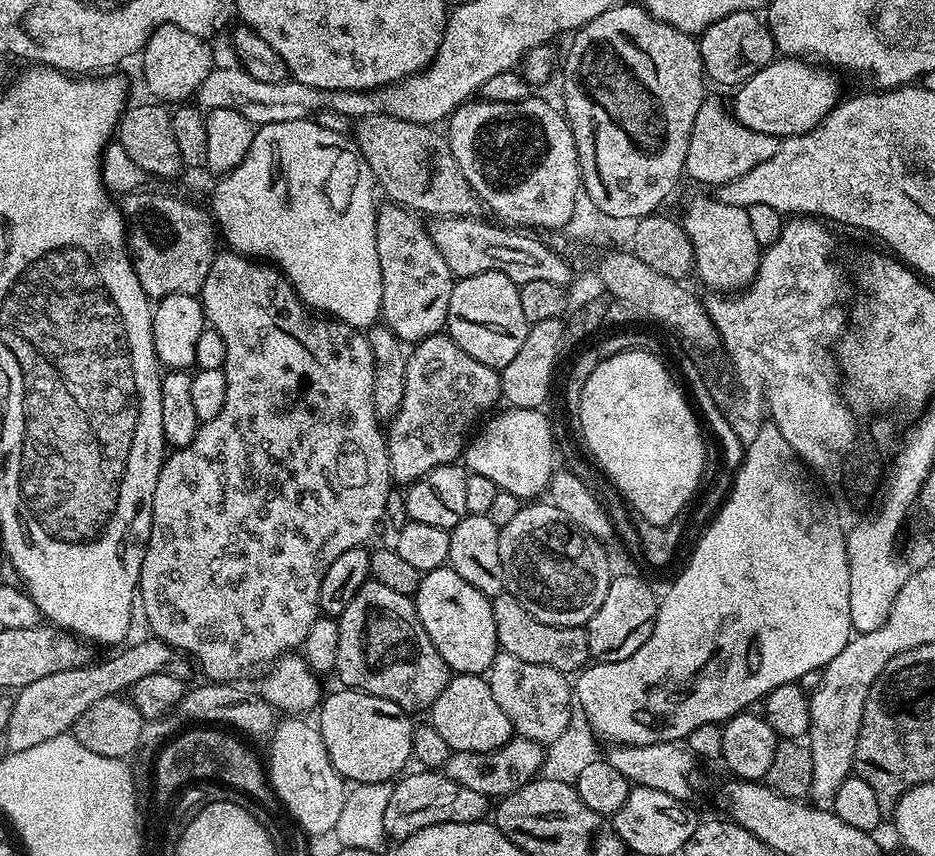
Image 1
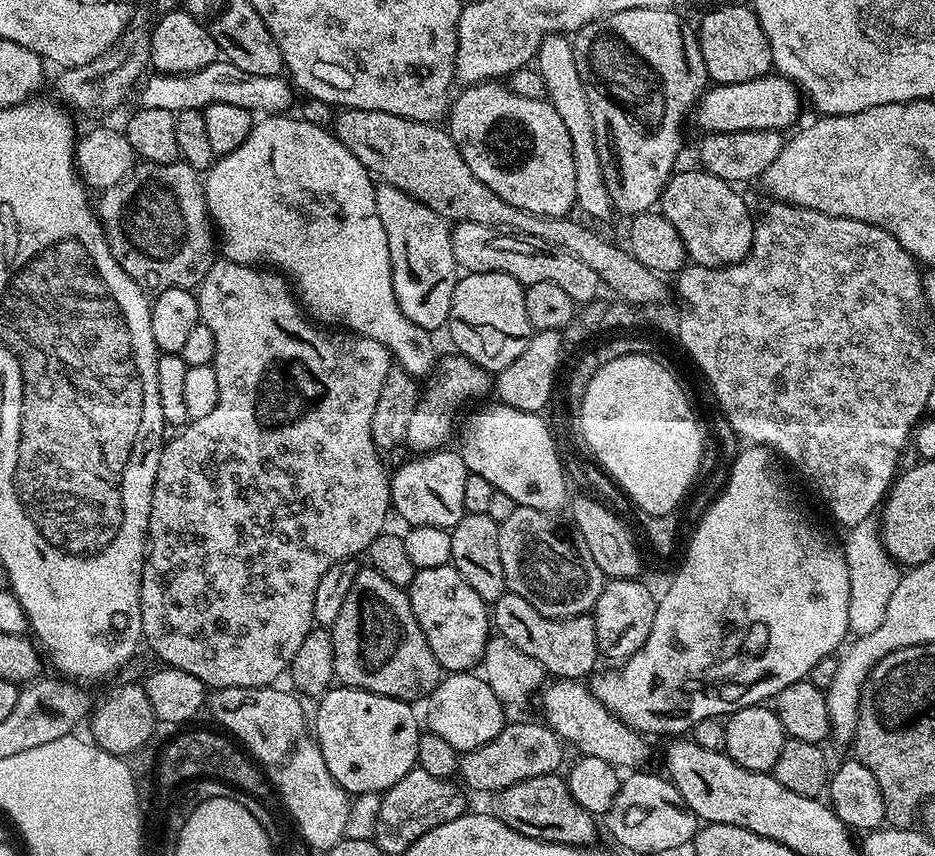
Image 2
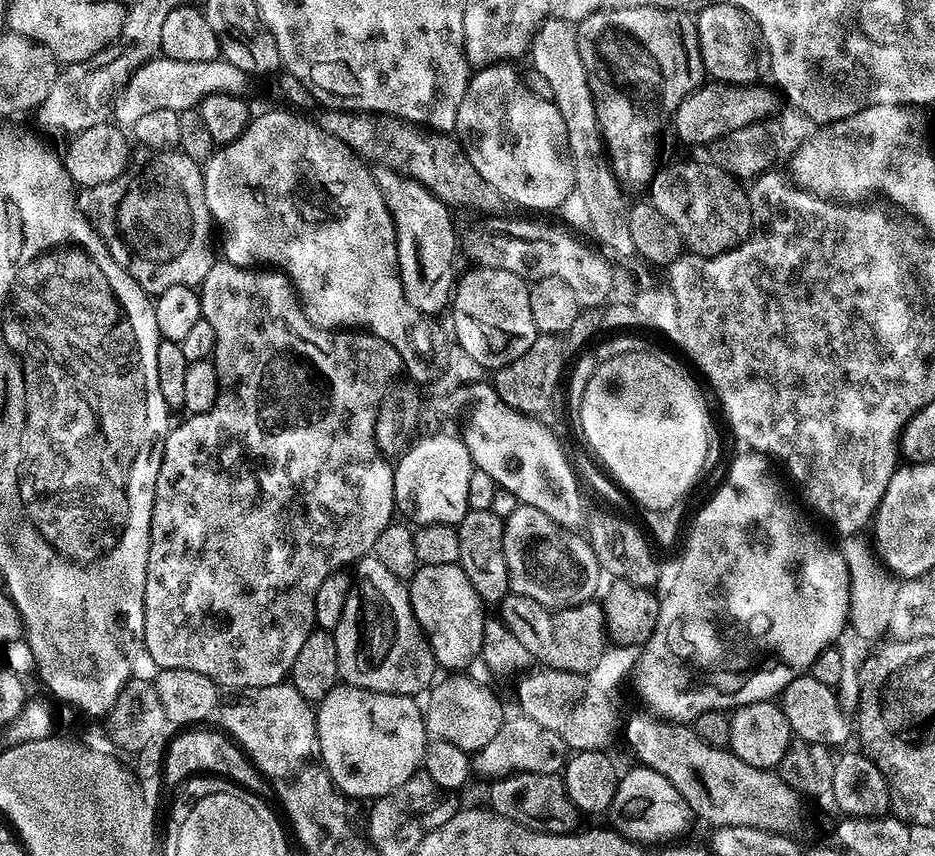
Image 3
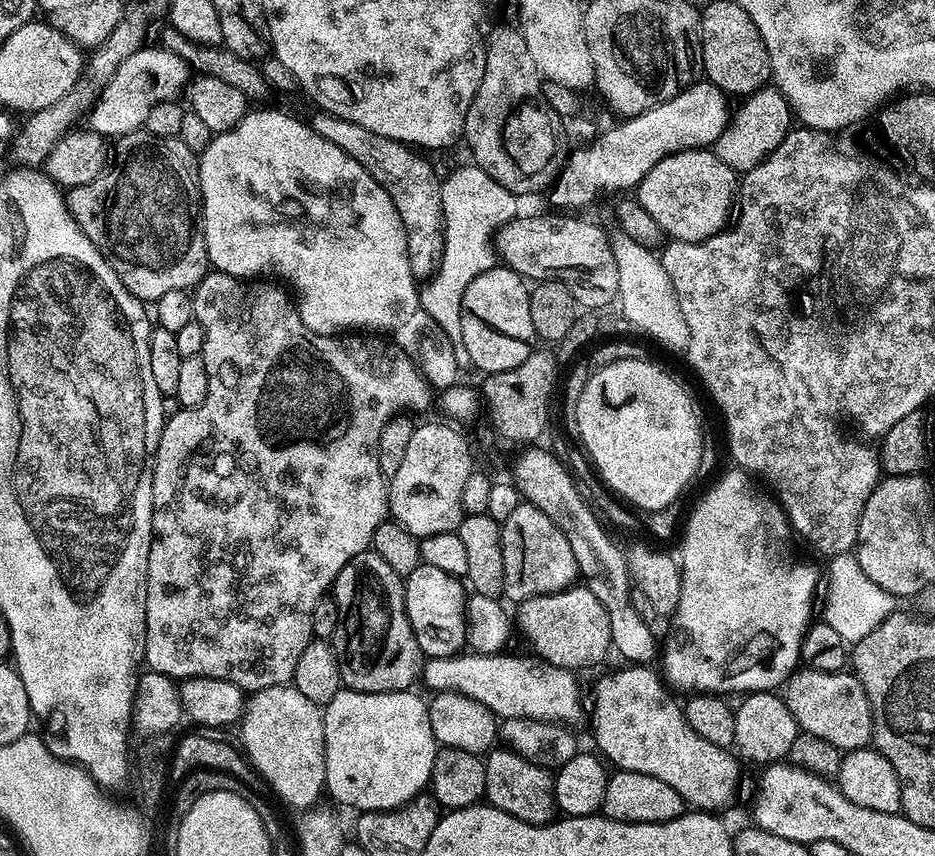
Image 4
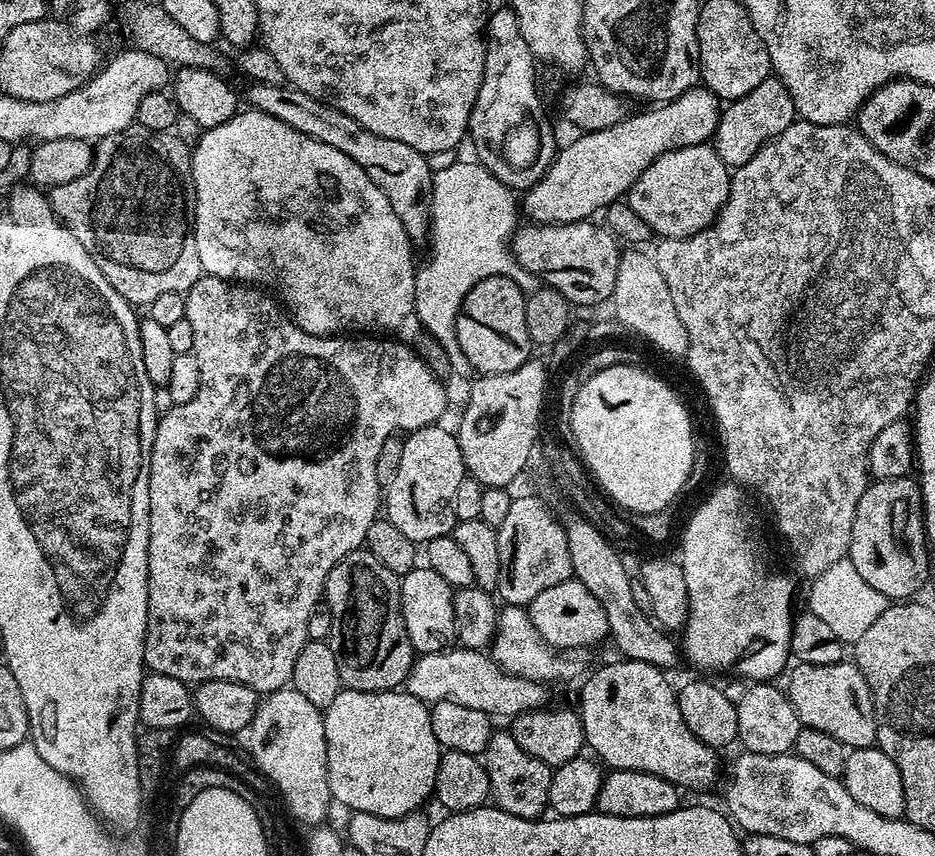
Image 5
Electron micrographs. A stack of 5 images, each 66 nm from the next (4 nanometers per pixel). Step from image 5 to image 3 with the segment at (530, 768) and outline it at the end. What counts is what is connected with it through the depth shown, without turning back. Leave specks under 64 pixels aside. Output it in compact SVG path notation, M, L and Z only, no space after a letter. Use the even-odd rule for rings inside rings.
M513 772L491 781L488 800L491 811L510 818L535 832L571 832L577 827L576 807L568 800L563 779L559 775Z

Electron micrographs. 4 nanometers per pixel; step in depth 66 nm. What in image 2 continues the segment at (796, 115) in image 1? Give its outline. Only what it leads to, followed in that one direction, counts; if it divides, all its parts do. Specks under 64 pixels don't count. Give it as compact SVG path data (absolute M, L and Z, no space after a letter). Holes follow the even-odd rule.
M779 74L754 78L750 82L713 83L695 105L694 120L696 116L696 124L704 134L785 130L795 122L800 112L800 100L802 104L802 96L796 85Z

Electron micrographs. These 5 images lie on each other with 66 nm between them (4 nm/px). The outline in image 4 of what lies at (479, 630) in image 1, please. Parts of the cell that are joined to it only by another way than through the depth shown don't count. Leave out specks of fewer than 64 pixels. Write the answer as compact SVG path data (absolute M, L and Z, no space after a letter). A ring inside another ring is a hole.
M419 564L410 575L403 577L403 581L406 614L410 618L414 638L418 638L418 646L423 650L425 657L446 658L461 655L465 651L468 638L468 618L466 616L468 601L465 585L457 577L446 574L446 570L437 570L434 566L425 564Z

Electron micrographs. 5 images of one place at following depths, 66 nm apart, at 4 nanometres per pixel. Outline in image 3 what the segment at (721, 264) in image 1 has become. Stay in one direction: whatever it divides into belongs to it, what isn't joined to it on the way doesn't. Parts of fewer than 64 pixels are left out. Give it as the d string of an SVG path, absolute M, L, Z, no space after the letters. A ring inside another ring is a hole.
M684 160L681 164L668 164L665 168L663 165L650 181L650 203L658 210L658 214L662 214L662 218L666 218L666 222L670 222L670 226L674 226L674 230L678 230L684 240L685 249L697 256L716 256L719 252L736 248L746 239L752 228L745 185L714 162L707 163L703 164L700 160Z

